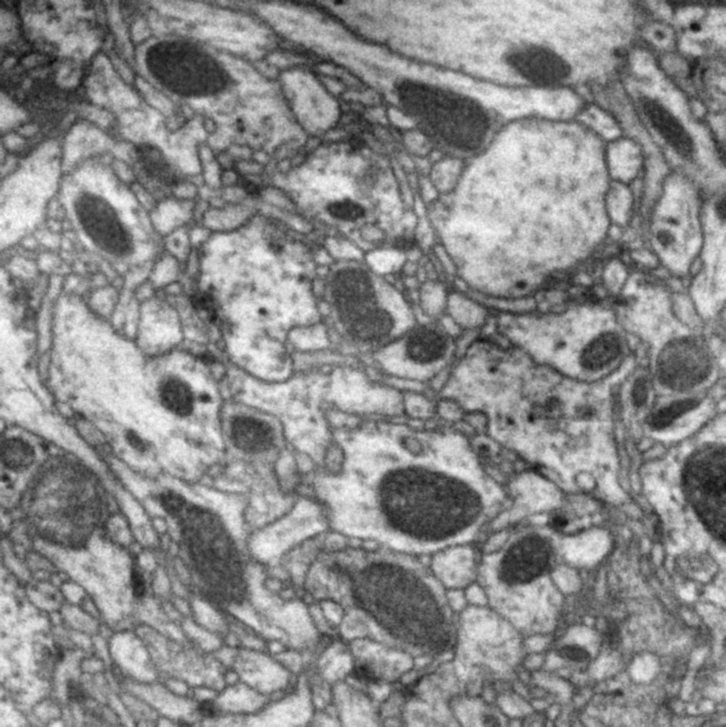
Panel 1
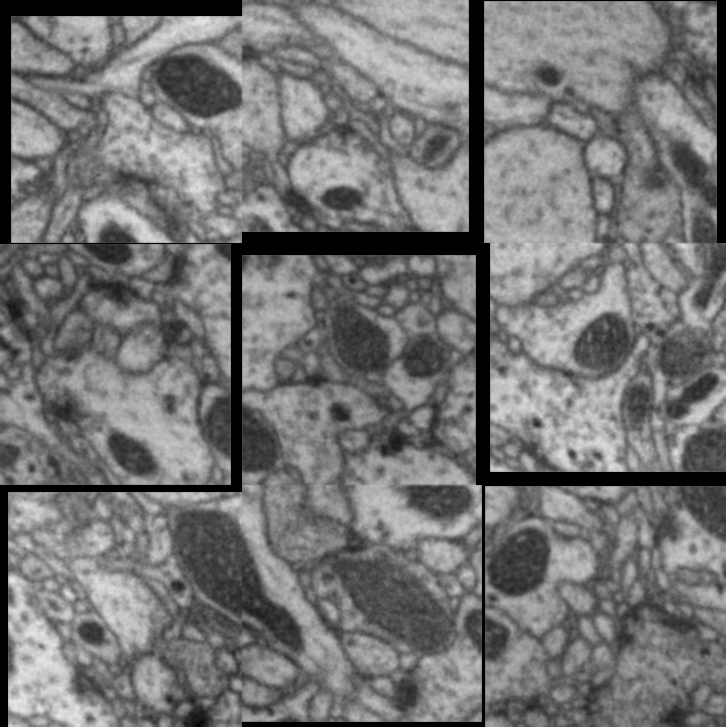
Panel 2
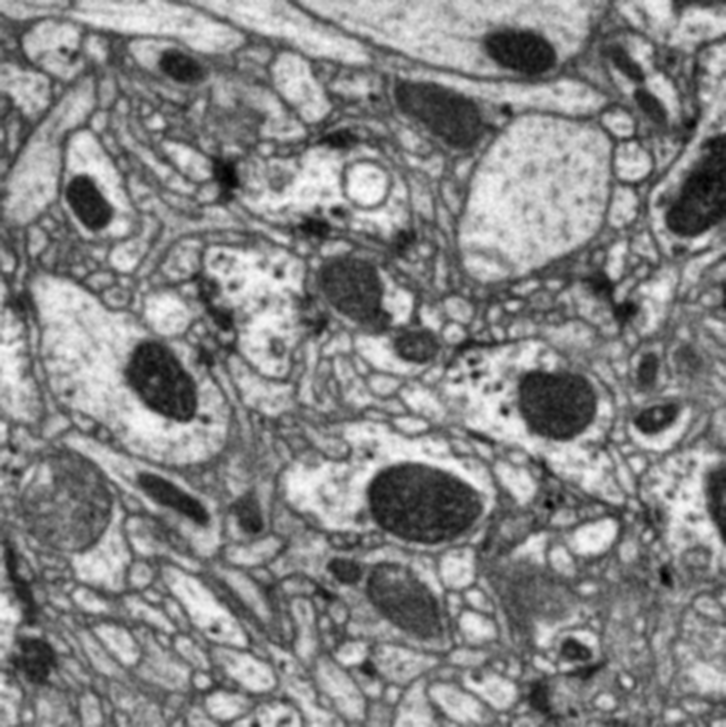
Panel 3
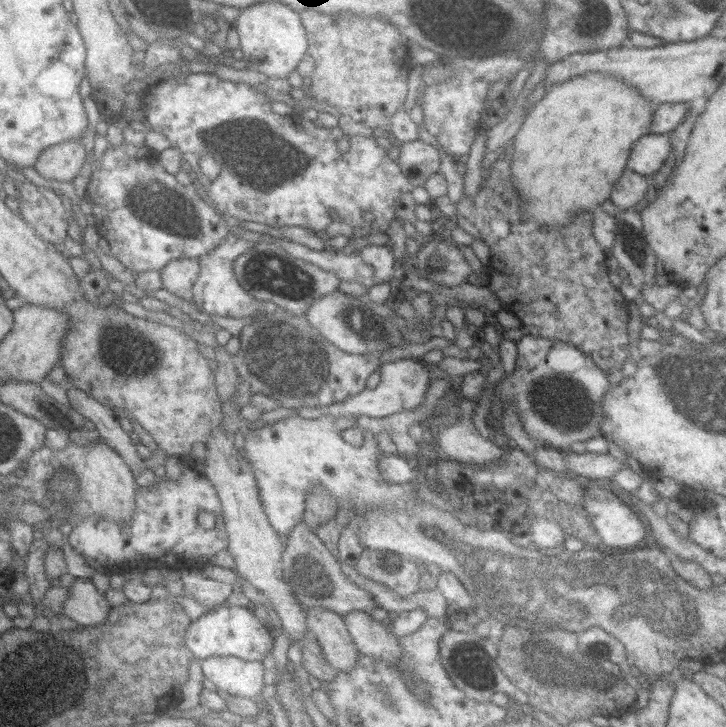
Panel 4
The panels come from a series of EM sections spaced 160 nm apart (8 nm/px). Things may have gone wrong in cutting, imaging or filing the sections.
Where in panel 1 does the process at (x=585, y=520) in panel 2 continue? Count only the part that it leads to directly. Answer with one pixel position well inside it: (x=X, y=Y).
(x=531, y=494)

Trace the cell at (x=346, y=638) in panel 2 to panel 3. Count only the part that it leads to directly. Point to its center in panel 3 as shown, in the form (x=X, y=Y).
(x=393, y=663)

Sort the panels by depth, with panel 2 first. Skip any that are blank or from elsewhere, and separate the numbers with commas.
2, 1, 3, 4

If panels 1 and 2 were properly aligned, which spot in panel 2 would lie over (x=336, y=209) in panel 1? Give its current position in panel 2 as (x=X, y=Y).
(x=321, y=198)

